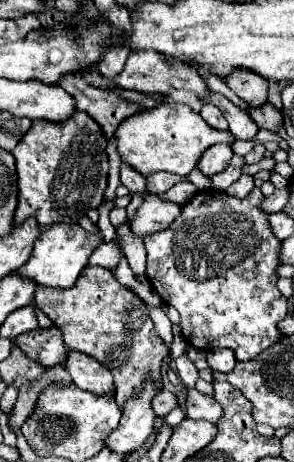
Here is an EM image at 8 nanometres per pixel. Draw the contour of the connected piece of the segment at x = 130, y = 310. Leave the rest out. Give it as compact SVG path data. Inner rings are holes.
M86 266L72 288L66 288L66 290L36 288L34 302L54 322L54 326L58 326L64 332L64 342L70 350L96 358L100 364L104 364L104 368L108 368L112 372L114 384L116 384L116 404L120 406L120 410L124 410L124 404L128 400L132 400L144 392L144 384L148 380L152 380L156 384L156 388L162 390L160 368L162 368L164 356L168 354L168 348L166 348L164 340L156 334L144 302L136 294L132 294L128 288L118 284L118 280L114 278L114 274L110 270L106 270L102 266Z

